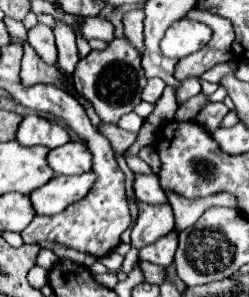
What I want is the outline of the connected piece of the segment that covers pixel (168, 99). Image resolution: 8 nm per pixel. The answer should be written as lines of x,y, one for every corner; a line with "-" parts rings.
166,88
164,94
160,96
160,100
156,102
156,108
154,112
146,118
152,126
162,126
162,124
168,124
170,120
174,120
174,112
178,108
178,102
174,98
174,90
172,88

